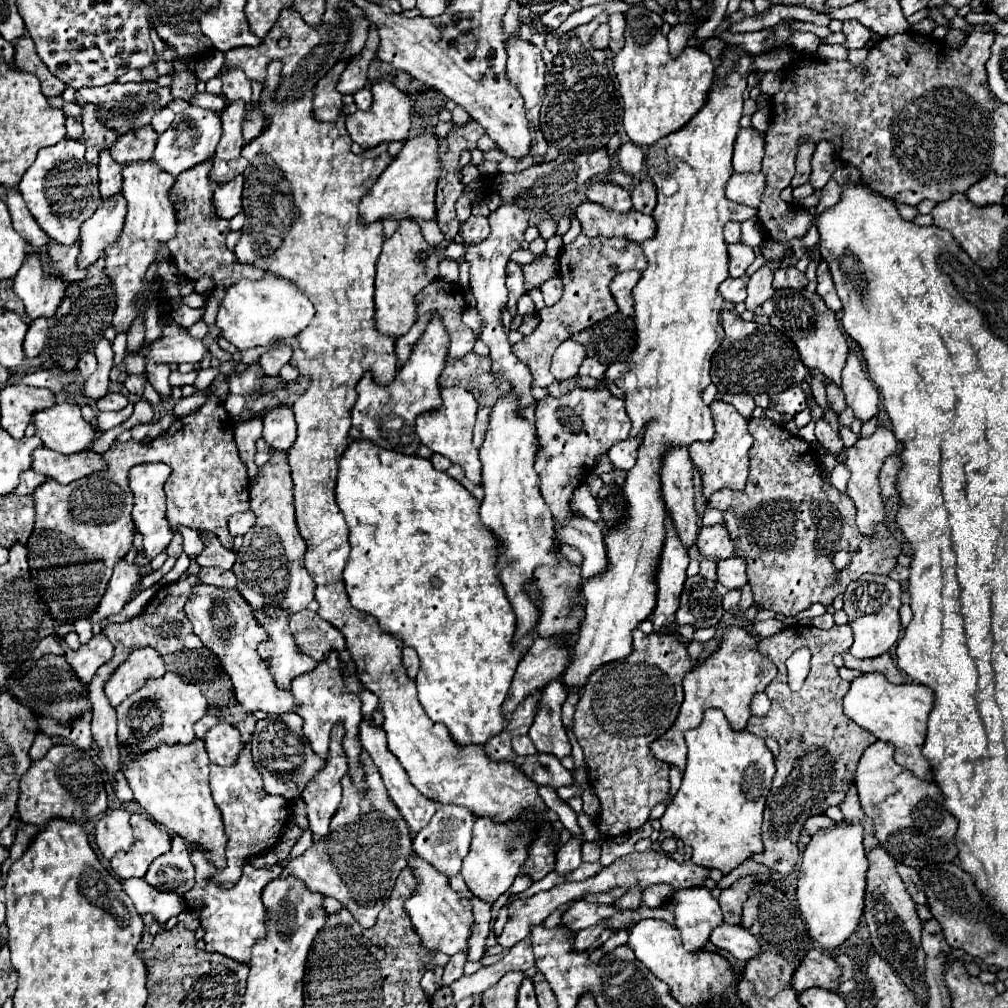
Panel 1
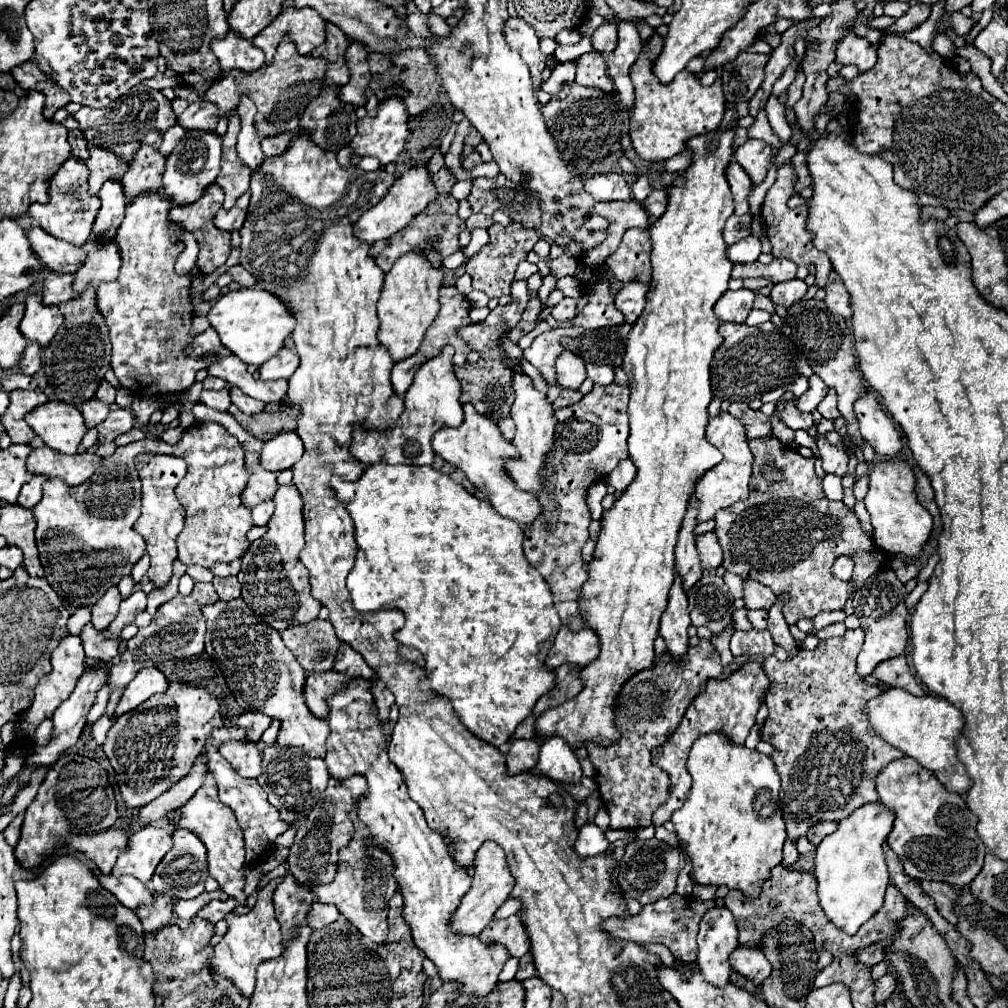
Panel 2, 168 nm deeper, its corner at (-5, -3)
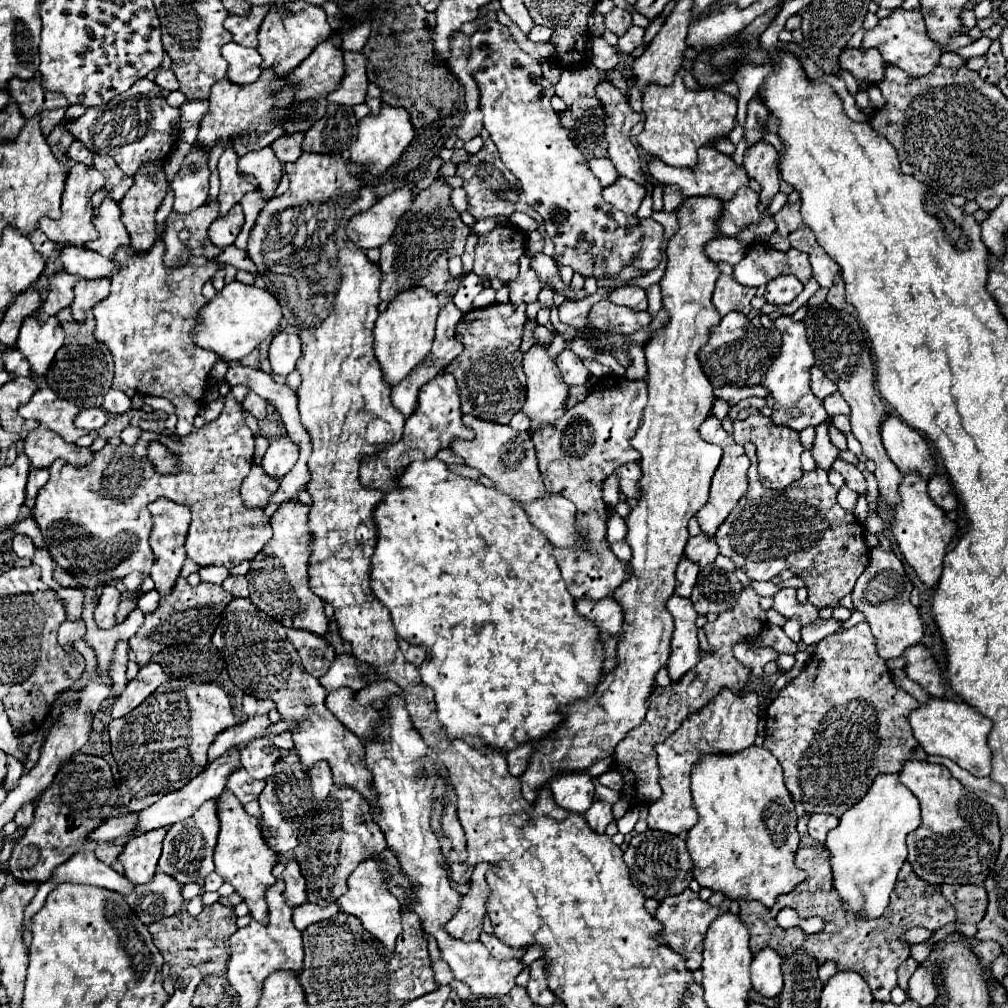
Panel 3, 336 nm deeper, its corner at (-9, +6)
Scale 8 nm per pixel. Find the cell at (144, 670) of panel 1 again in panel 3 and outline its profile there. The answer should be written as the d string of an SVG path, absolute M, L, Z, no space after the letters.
M149 662L139 670L137 678L127 684L127 688L115 698L111 708L111 718L123 718L131 710L135 710L147 696L151 696L161 684L165 684L169 676L155 662Z

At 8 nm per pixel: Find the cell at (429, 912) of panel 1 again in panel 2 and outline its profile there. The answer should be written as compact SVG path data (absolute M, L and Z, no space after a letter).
M353 677L339 693L327 697L327 705L327 723L331 727L325 753L327 769L335 779L347 779L355 773L367 779L367 793L359 797L359 821L367 825L375 843L385 847L395 859L395 877L405 897L403 919L413 931L415 945L435 963L443 981L459 981L465 995L489 995L499 983L497 975L509 953L503 945L483 945L477 935L463 937L451 929L451 915L471 887L471 877L463 867L455 865L455 859L443 845L441 833L427 825L421 807L407 795L403 775L391 765L387 743L379 729L377 707L371 697L371 683Z

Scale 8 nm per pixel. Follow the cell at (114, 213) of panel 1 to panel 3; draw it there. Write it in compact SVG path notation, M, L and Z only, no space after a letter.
M109 278L99 280L79 280L75 286L75 298L71 302L71 314L81 324L85 312L109 296Z

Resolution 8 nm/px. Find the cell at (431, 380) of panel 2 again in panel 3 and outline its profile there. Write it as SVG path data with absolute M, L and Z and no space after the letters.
M441 372L437 374L435 380L425 384L419 392L419 404L417 410L407 418L405 422L405 432L403 438L385 448L383 452L375 456L365 456L361 462L361 484L369 488L377 488L383 492L391 492L395 488L395 470L403 472L411 462L415 460L425 460L433 458L439 450L449 448L453 440L473 440L473 432L463 426L461 422L461 410L459 410L459 392L457 392L457 382L451 374Z

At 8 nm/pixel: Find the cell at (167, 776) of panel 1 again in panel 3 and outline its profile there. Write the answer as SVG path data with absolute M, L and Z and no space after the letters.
M223 792L223 796L217 798L219 806L219 820L221 820L221 830L219 830L219 842L215 846L215 872L229 884L235 886L235 892L243 896L243 900L251 908L251 916L257 922L267 924L267 902L265 902L265 890L277 882L277 878L271 874L273 868L277 866L277 854L265 844L261 830L259 830L259 820L255 816L249 816L239 800L231 792Z

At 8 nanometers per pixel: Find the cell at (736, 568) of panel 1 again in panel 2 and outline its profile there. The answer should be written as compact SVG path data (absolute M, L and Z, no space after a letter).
M743 579L743 601L745 609L769 609L775 603L773 591L753 579Z

